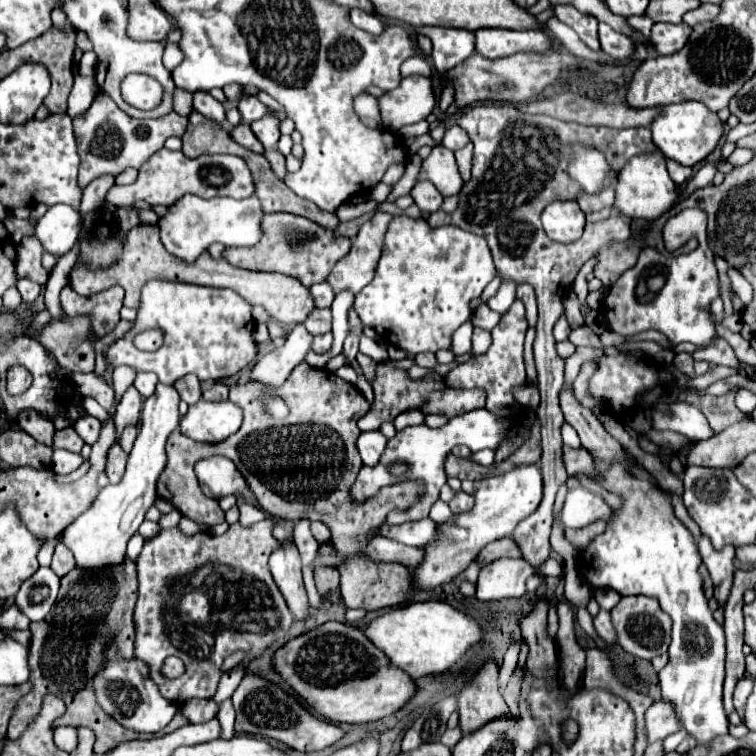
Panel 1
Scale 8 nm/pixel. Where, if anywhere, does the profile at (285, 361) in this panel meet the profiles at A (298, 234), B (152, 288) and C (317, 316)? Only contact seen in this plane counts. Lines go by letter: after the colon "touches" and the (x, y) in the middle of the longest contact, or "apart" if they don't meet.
A: apart
B: touches (254, 361)
C: touches (307, 330)

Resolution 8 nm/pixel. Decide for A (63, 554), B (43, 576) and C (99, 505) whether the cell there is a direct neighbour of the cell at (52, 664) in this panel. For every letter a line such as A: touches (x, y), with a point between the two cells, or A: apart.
A: touches (67, 572)
B: touches (53, 604)
C: touches (101, 570)

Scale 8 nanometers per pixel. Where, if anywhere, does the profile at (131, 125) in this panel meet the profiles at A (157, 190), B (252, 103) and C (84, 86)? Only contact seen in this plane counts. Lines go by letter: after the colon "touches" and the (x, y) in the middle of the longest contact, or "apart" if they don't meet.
A: touches (144, 162)
B: apart
C: touches (88, 107)

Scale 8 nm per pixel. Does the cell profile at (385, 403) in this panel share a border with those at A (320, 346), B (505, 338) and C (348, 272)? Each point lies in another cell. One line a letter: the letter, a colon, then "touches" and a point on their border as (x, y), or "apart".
A: apart
B: touches (468, 387)
C: apart

